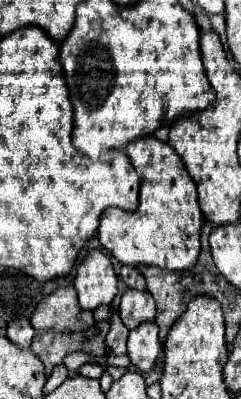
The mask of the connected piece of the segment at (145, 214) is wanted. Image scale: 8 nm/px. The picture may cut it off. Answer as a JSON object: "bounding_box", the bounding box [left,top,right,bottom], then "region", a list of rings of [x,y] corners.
{"bounding_box":[97,137,203,271],"region":[[[155,137],[133,141],[125,147],[125,153],[141,179],[139,207],[133,213],[115,207],[105,209],[97,229],[99,243],[121,265],[149,265],[165,271],[191,269],[201,253],[199,237],[203,215],[197,203],[197,187],[185,171],[181,157],[173,147]]]}

